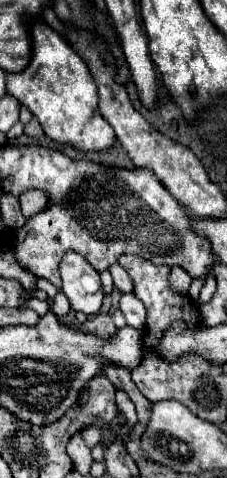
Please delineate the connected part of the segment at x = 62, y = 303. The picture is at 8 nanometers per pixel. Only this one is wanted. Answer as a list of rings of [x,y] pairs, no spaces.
[[[59,292],[55,298],[53,298],[53,306],[51,306],[51,310],[57,314],[57,316],[65,316],[71,308],[69,308],[69,300],[65,298],[65,294],[63,292]]]

